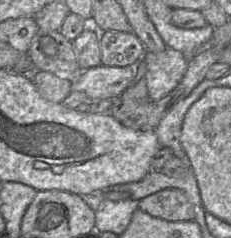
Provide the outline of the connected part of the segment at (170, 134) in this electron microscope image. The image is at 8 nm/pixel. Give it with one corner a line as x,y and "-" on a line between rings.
211,81
199,83
190,94
180,100
160,121
154,129
161,146
172,149
174,156
183,161
189,161
189,158
182,147
180,136
182,123
186,112
203,94
206,88
211,87

